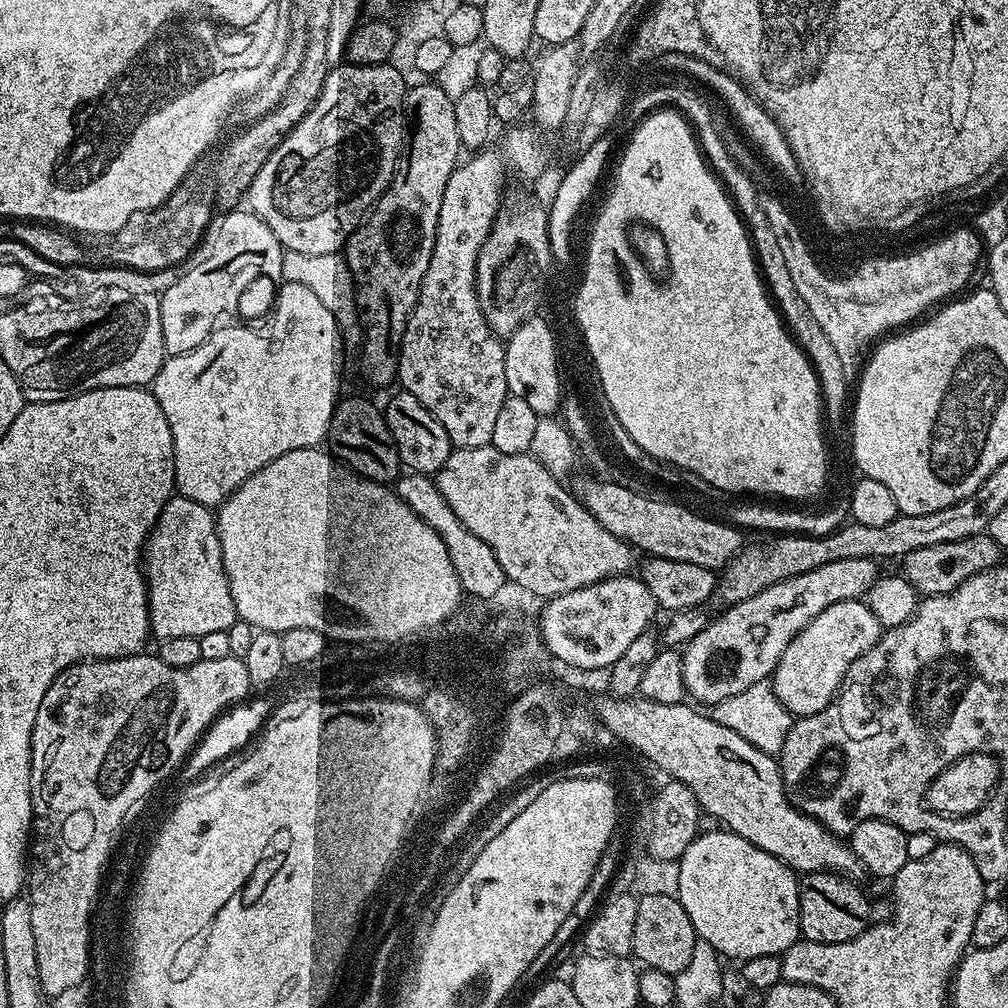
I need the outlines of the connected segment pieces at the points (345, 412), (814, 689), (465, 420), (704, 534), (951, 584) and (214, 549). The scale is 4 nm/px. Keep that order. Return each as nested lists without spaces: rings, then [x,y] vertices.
[[[352,396],[349,400],[344,398],[337,403],[326,444],[331,455],[348,465],[357,476],[388,486],[401,475],[400,455],[384,421],[383,411],[360,396]]]
[[[863,599],[826,606],[826,610],[822,610],[822,614],[811,620],[792,639],[790,646],[786,646],[786,654],[782,654],[776,671],[772,673],[770,683],[778,702],[782,702],[782,706],[796,718],[818,714],[835,698],[852,663],[862,658],[881,635],[878,618],[874,618]]]
[[[512,126],[500,140],[497,148],[485,146],[468,161],[457,163],[450,174],[450,182],[446,182],[446,190],[442,194],[442,210],[438,210],[438,226],[434,234],[434,250],[430,254],[430,266],[426,266],[426,274],[422,278],[420,293],[416,305],[408,315],[404,337],[400,343],[400,357],[396,380],[403,391],[414,394],[438,422],[442,422],[442,430],[450,438],[453,448],[486,448],[494,438],[494,425],[502,410],[502,402],[509,396],[506,386],[506,358],[501,337],[495,336],[478,306],[476,293],[476,259],[482,250],[482,242],[492,229],[492,223],[500,212],[504,183],[508,180],[508,172],[521,176],[524,180],[536,180],[544,172],[548,164],[548,152],[540,141],[537,129]]]
[[[612,478],[605,484],[600,481],[603,479],[592,479],[596,480],[584,480],[574,488],[584,509],[594,514],[594,518],[598,518],[598,522],[602,522],[602,526],[614,534],[614,538],[622,538],[633,549],[640,551],[641,548],[648,556],[670,558],[674,562],[694,562],[694,566],[720,570],[742,547],[741,533],[731,523],[719,524],[680,504],[643,496],[642,493],[627,488],[627,483]]]
[[[971,536],[958,542],[938,542],[938,546],[922,546],[922,550],[910,550],[910,554],[902,557],[902,575],[921,597],[946,596],[962,586],[962,582],[974,578],[974,574],[982,574],[996,567],[1001,559],[1002,549],[993,542],[991,536]]]
[[[173,494],[160,512],[152,533],[142,549],[144,579],[148,581],[148,613],[151,635],[157,641],[166,638],[199,638],[215,632],[227,632],[237,620],[234,598],[230,594],[228,576],[224,573],[220,539],[216,533],[213,509],[202,506],[190,498]]]

